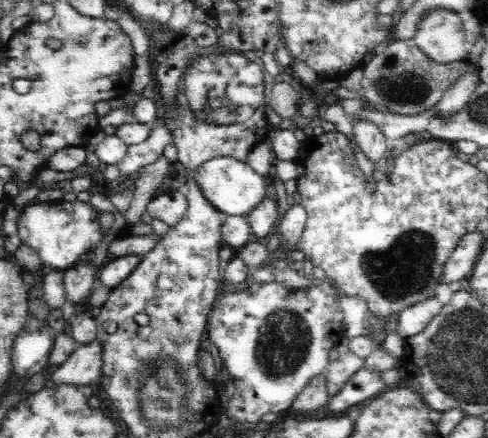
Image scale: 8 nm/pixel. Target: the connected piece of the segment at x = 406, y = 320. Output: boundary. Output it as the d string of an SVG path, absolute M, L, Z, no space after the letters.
M433 297L433 299L421 301L421 303L415 303L415 305L407 307L407 309L403 309L395 333L398 333L403 341L408 337L421 333L421 330L425 329L425 326L433 320L433 317L439 314L443 307L441 301Z

